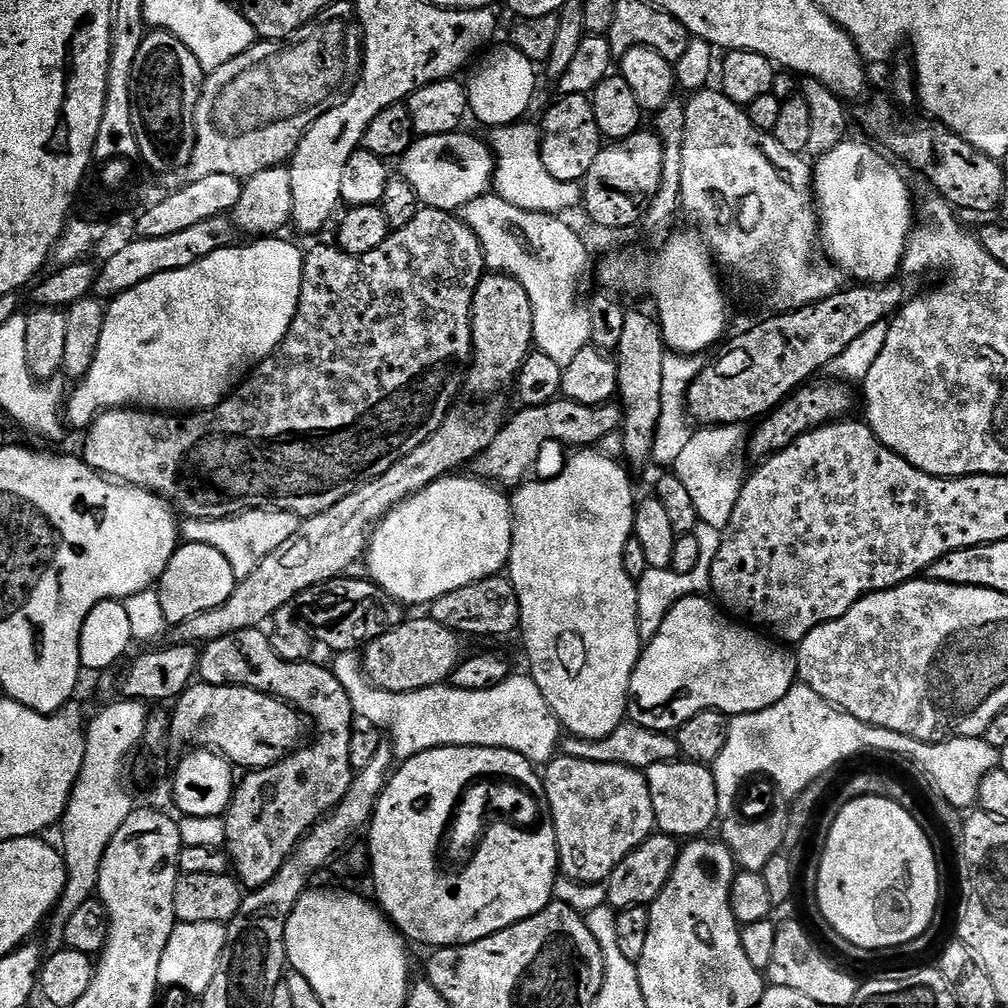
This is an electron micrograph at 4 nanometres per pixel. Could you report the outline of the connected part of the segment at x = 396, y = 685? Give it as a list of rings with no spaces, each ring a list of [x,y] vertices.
[[[405,619],[377,640],[369,640],[362,652],[362,671],[371,683],[387,692],[413,692],[445,683],[460,664],[461,637],[437,620]]]

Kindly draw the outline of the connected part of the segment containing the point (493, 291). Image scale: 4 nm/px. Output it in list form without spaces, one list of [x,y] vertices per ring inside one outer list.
[[[486,274],[476,287],[472,303],[472,363],[468,366],[466,388],[476,396],[492,396],[515,381],[520,372],[522,362],[533,351],[532,331],[536,332],[538,325],[533,321],[533,311],[530,299],[522,284],[516,278],[503,274]]]

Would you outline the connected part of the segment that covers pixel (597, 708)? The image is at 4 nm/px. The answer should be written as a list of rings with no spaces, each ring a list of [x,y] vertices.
[[[580,450],[576,456],[553,480],[540,480],[537,484],[525,483],[515,489],[516,496],[511,497],[512,514],[512,552],[508,556],[510,565],[510,579],[516,587],[516,597],[520,603],[520,627],[524,632],[524,648],[528,651],[528,660],[532,663],[530,675],[532,681],[539,686],[546,702],[552,708],[552,713],[559,718],[561,725],[568,728],[576,736],[584,740],[599,742],[607,738],[610,733],[625,723],[628,710],[628,691],[630,690],[630,678],[636,670],[636,664],[640,661],[642,641],[640,639],[640,619],[638,618],[638,598],[636,597],[637,581],[632,580],[630,573],[624,569],[624,547],[633,535],[638,497],[632,493],[632,480],[628,477],[629,469],[619,460],[611,460],[608,456],[596,452],[600,450]]]

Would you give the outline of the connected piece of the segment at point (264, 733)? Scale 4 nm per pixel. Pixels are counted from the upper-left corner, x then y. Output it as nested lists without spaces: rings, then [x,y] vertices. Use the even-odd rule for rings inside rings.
[[[196,682],[178,697],[174,707],[170,712],[172,740],[176,739],[180,744],[193,744],[191,747],[196,750],[215,752],[237,769],[268,768],[285,754],[296,751],[301,743],[301,713],[288,701],[279,696],[269,696],[258,688],[239,683]]]

